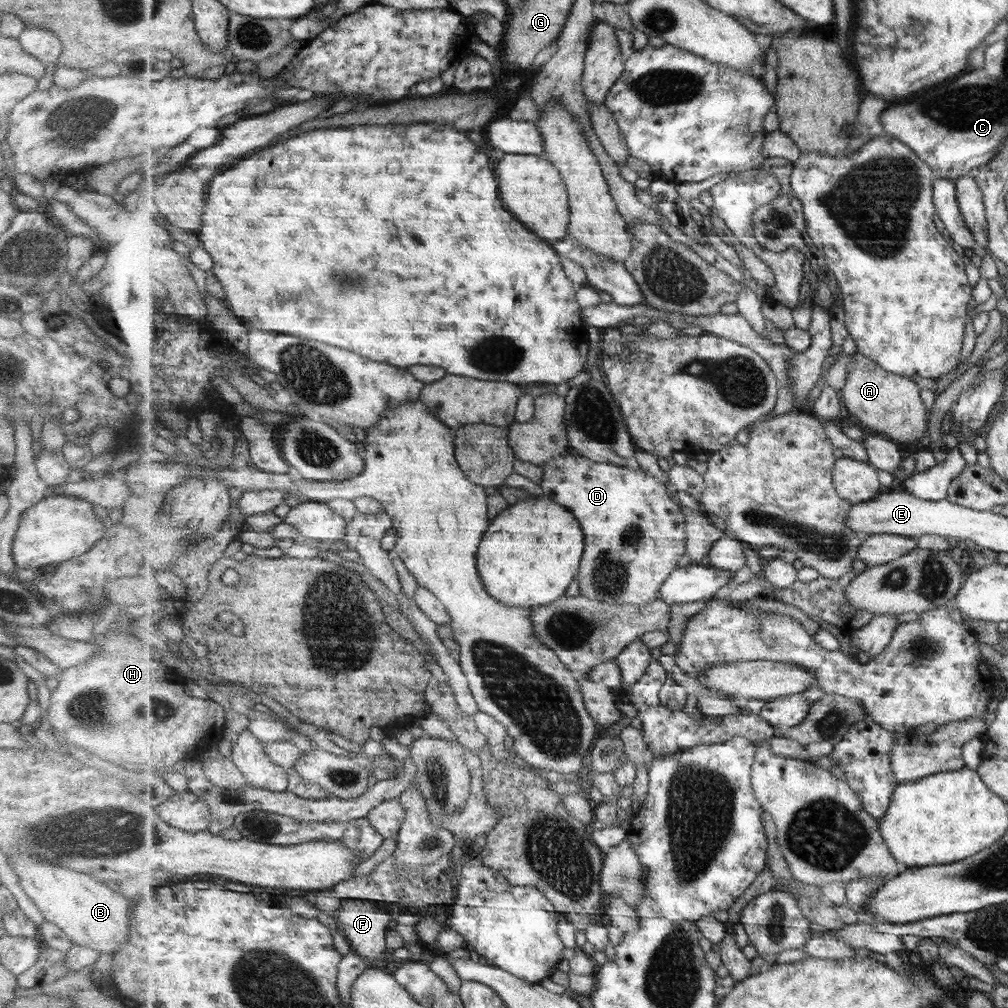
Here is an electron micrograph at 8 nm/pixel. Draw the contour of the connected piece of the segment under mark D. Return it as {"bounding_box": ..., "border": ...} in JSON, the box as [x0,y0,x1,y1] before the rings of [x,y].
{"bounding_box":[540,453,688,604],"border":[[[571,453],[550,460],[543,472],[540,485],[543,495],[568,508],[584,529],[585,554],[576,578],[579,593],[591,600],[614,604],[649,604],[657,600],[663,583],[679,568],[679,558],[687,555],[688,545],[686,516],[679,504],[669,496],[665,484],[661,484],[647,470],[637,472]]]}

